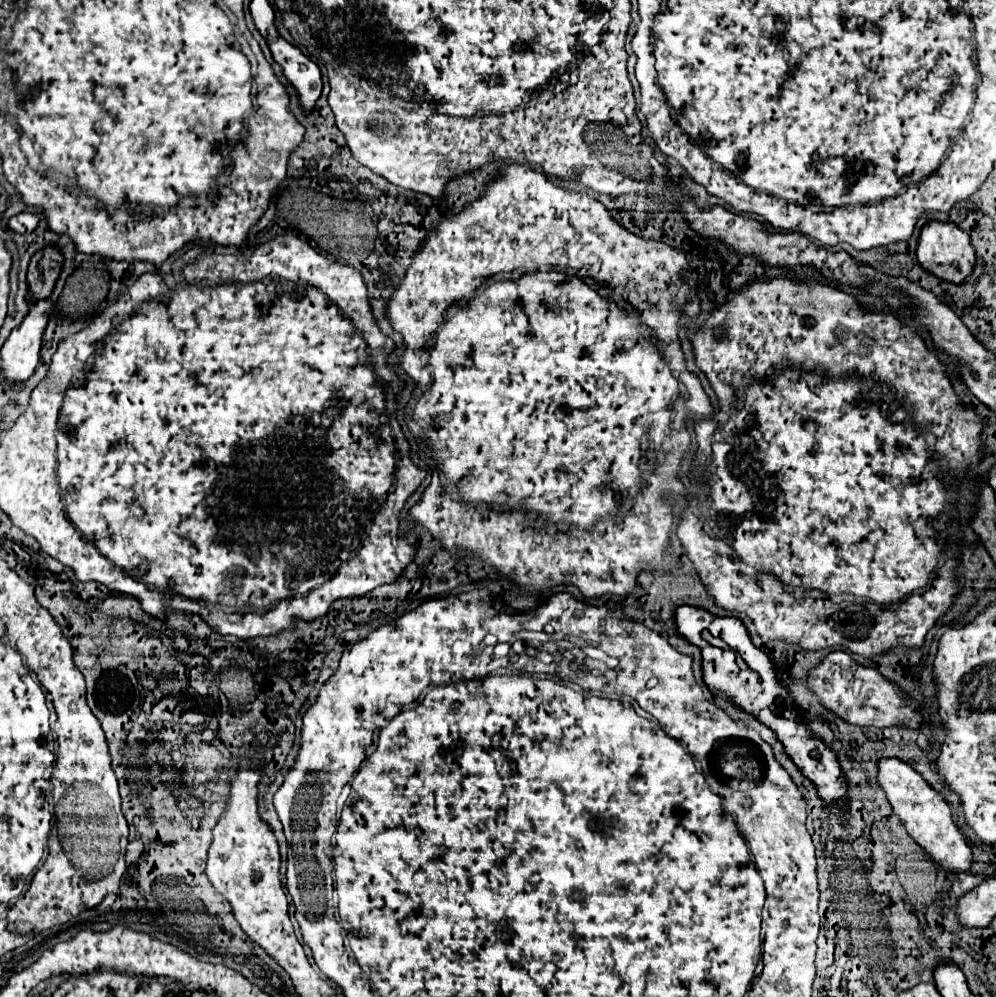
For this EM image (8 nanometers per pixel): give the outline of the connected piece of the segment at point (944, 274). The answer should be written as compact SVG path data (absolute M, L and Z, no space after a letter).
M931 220L921 228L921 236L919 236L919 244L917 244L917 260L931 274L959 284L971 274L973 264L975 264L975 252L969 242L969 236L957 224L953 224L953 222L943 224L939 220Z

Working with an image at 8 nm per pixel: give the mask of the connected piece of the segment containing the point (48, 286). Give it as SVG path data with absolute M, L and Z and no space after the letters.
M45 248L33 254L27 272L27 284L35 300L45 300L51 296L55 280L61 274L63 256L55 248Z

